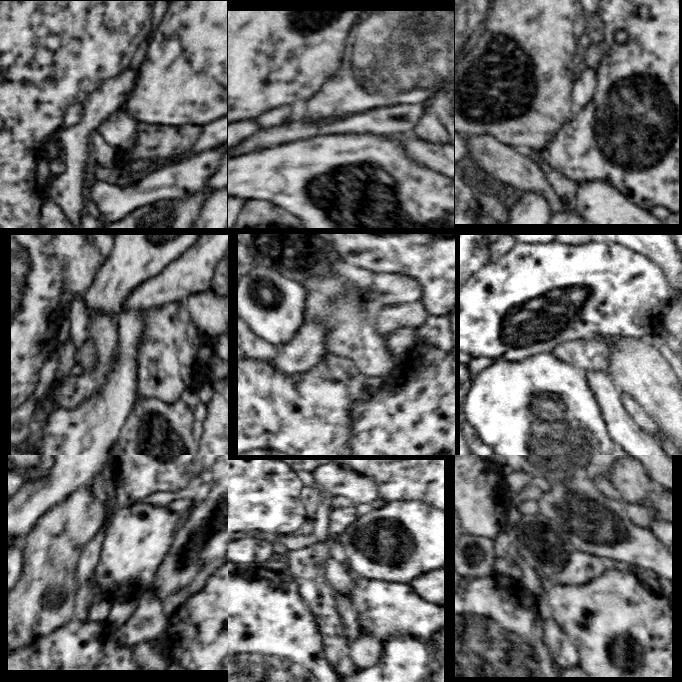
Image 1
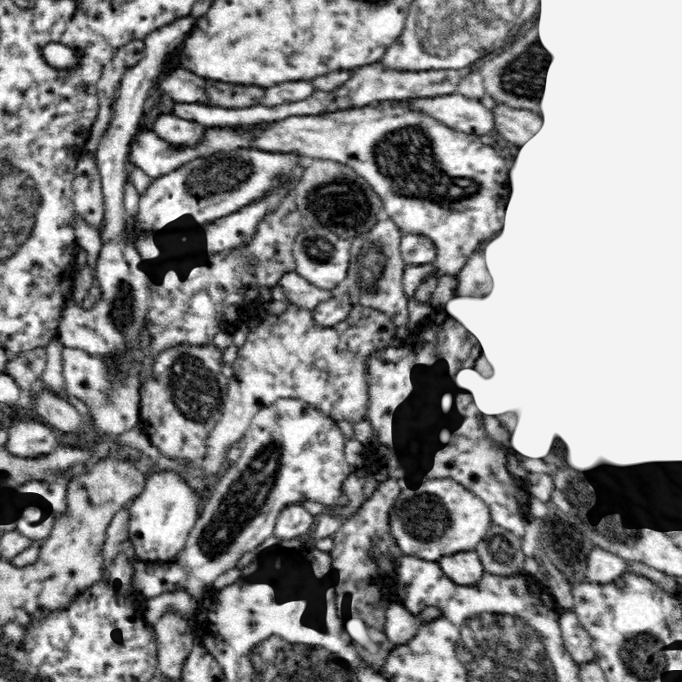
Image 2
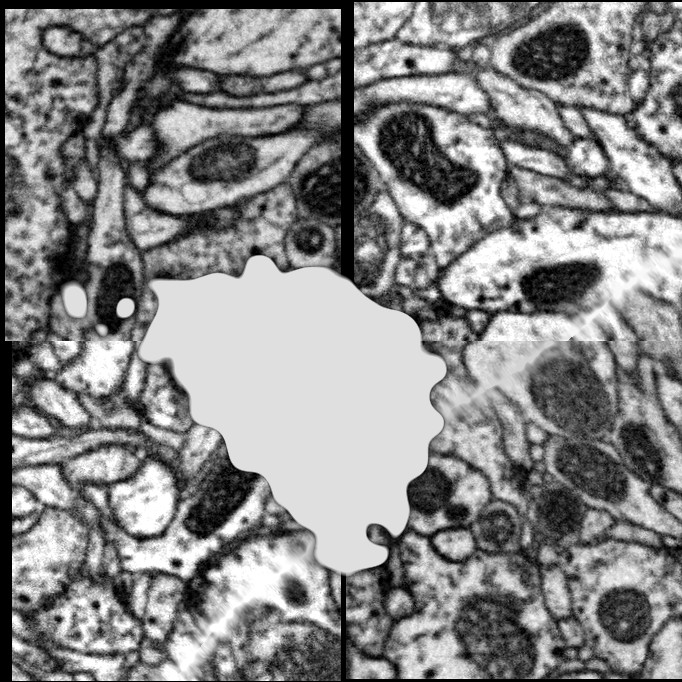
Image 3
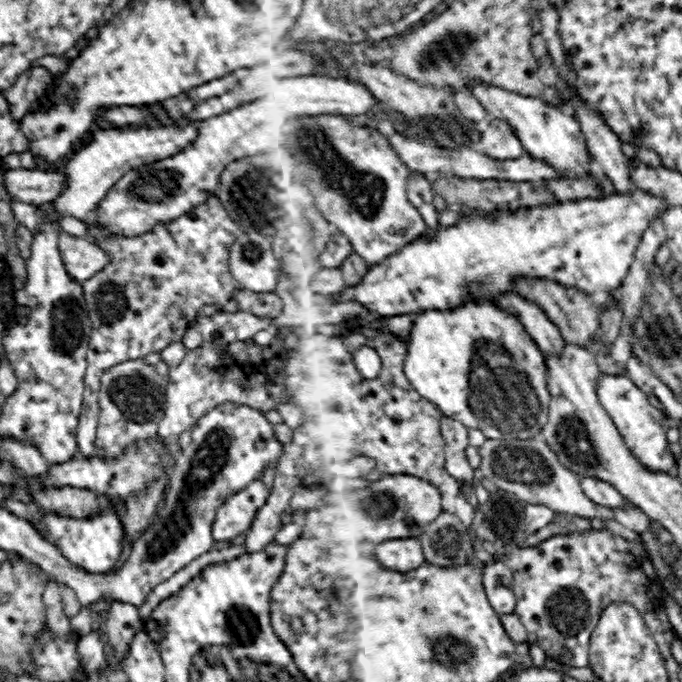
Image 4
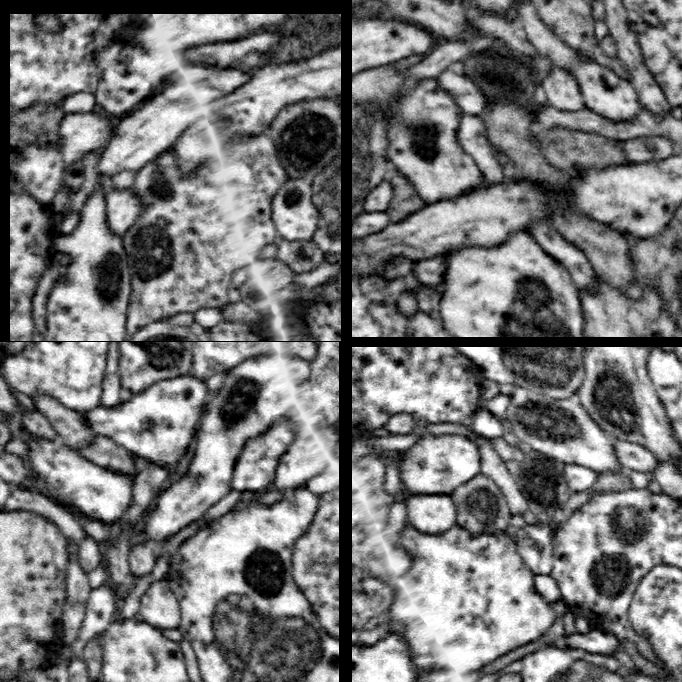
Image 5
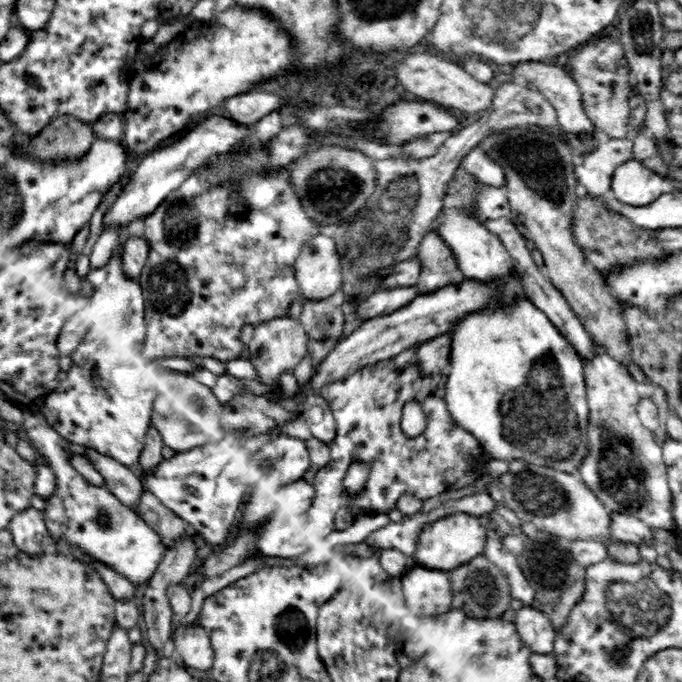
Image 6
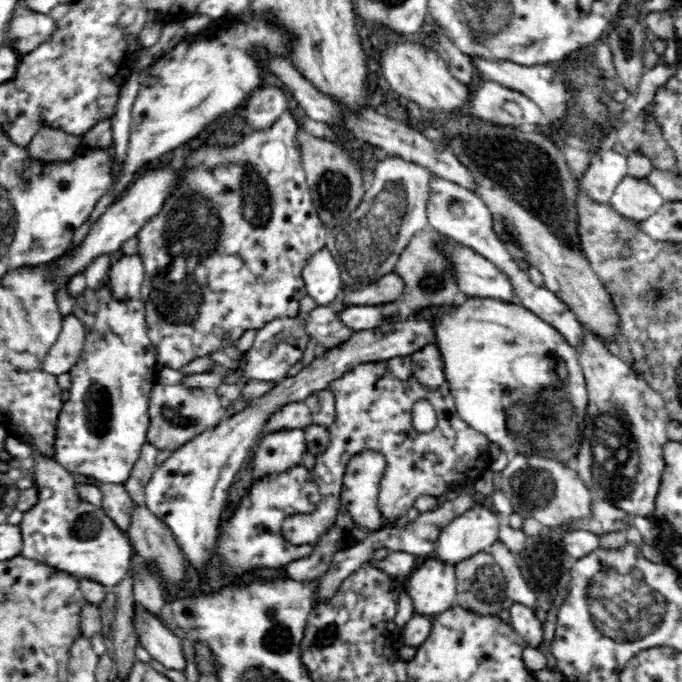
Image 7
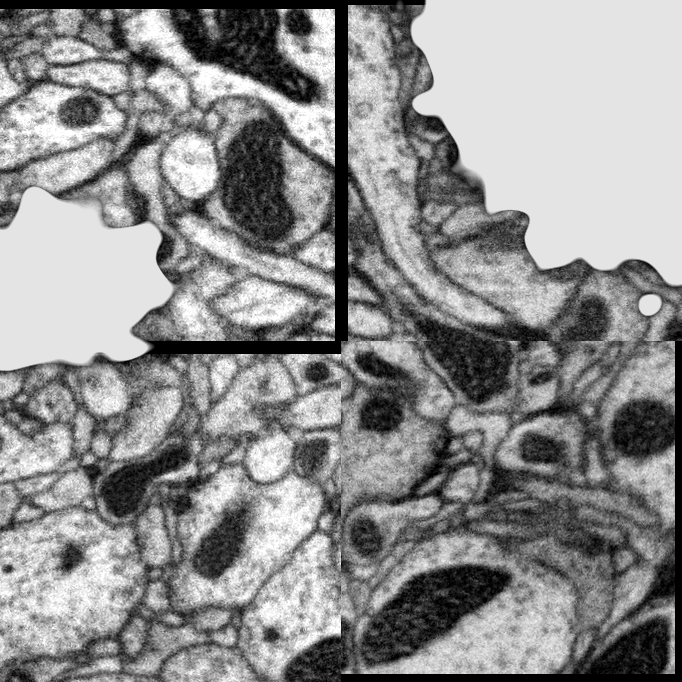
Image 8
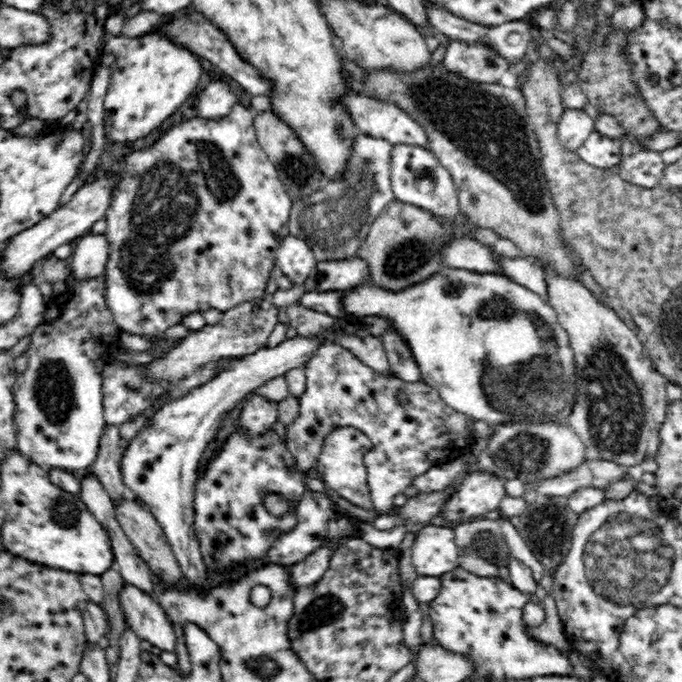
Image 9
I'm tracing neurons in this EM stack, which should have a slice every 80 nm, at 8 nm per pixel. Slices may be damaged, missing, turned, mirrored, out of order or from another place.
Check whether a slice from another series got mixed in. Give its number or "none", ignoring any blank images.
8

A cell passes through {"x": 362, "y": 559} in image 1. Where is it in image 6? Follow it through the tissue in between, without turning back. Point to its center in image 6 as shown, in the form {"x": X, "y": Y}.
{"x": 445, "y": 545}

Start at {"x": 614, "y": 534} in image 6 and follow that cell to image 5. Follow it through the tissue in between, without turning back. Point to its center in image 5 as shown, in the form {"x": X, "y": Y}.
{"x": 636, "y": 458}

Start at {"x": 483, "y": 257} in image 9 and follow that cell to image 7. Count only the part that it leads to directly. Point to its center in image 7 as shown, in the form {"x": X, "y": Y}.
{"x": 478, "y": 277}

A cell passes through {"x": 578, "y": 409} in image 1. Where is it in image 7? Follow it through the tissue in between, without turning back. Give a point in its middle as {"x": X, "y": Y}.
{"x": 514, "y": 376}

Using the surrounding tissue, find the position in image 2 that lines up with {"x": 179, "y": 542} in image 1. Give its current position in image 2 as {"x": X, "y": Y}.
{"x": 211, "y": 520}

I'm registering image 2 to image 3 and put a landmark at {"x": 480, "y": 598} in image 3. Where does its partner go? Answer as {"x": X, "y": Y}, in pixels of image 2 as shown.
{"x": 489, "y": 622}

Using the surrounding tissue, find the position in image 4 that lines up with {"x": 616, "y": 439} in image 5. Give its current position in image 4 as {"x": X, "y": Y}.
{"x": 573, "y": 469}

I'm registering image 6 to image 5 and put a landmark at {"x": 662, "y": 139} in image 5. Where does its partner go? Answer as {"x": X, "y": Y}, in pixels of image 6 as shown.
{"x": 680, "y": 230}

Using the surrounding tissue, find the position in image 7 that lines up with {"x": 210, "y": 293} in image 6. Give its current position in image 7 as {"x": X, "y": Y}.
{"x": 220, "y": 301}

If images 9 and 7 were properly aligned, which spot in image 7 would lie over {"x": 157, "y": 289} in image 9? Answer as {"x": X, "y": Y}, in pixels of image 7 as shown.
{"x": 188, "y": 314}

